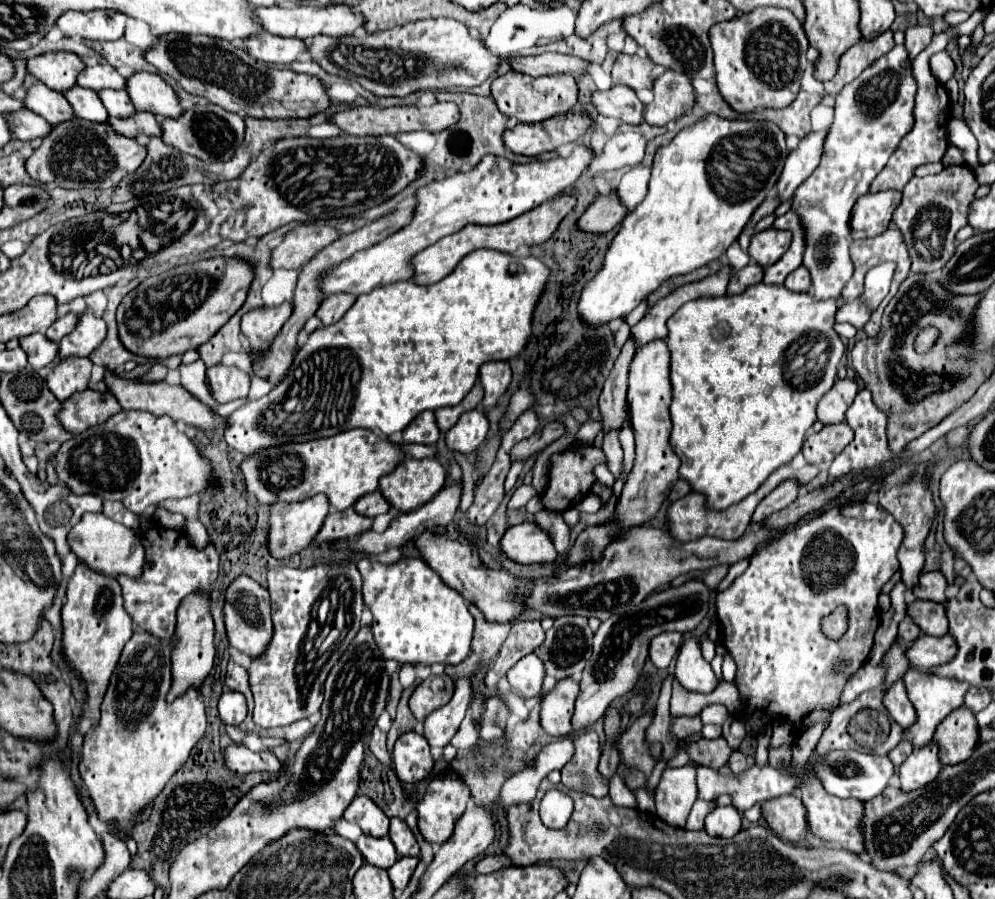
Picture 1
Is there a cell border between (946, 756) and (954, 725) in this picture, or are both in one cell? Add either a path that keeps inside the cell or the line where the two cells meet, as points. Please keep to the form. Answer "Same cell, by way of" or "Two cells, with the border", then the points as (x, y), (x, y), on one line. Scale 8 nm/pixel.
Same cell, by way of (946, 742)

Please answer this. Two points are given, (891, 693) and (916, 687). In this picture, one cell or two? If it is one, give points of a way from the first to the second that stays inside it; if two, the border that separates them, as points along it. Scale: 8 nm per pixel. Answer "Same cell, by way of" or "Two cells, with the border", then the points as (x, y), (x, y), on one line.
Two cells, with the border (902, 679), (905, 683), (909, 700), (913, 703), (916, 712), (915, 723), (906, 730)

